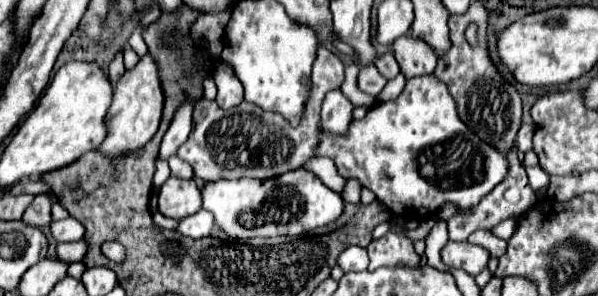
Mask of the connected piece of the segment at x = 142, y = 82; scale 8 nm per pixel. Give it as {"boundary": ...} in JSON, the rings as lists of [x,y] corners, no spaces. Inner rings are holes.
{"boundary":[[[145,55],[131,71],[125,71],[125,75],[119,79],[115,87],[113,103],[105,119],[107,137],[99,145],[99,153],[109,159],[119,159],[129,155],[131,151],[139,151],[155,135],[159,127],[161,111],[163,111],[163,91],[159,85],[157,67],[153,59]]]}

